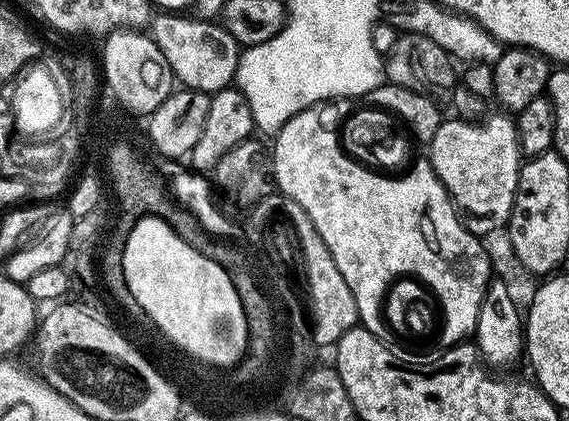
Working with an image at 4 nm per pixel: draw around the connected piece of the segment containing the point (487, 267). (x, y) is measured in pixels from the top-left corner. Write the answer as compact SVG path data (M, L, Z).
M343 99L311 105L293 115L293 119L289 119L289 123L274 134L273 181L278 192L280 189L286 200L296 201L305 215L313 219L317 235L325 239L325 247L329 247L333 263L337 263L345 283L349 283L349 291L353 291L353 299L357 299L359 325L362 328L373 335L383 333L383 325L379 325L379 293L383 293L383 285L387 285L387 277L391 277L391 273L411 269L411 273L423 273L423 277L439 289L439 297L443 297L443 309L447 309L447 329L443 329L443 341L451 341L455 346L464 344L474 334L481 303L487 294L487 286L493 280L489 255L485 255L482 240L463 226L455 203L441 179L437 179L430 160L419 165L407 181L379 181L379 177L371 177L371 173L355 169L351 161L343 161L348 150L335 149L335 121L339 121L339 113L343 113Z

